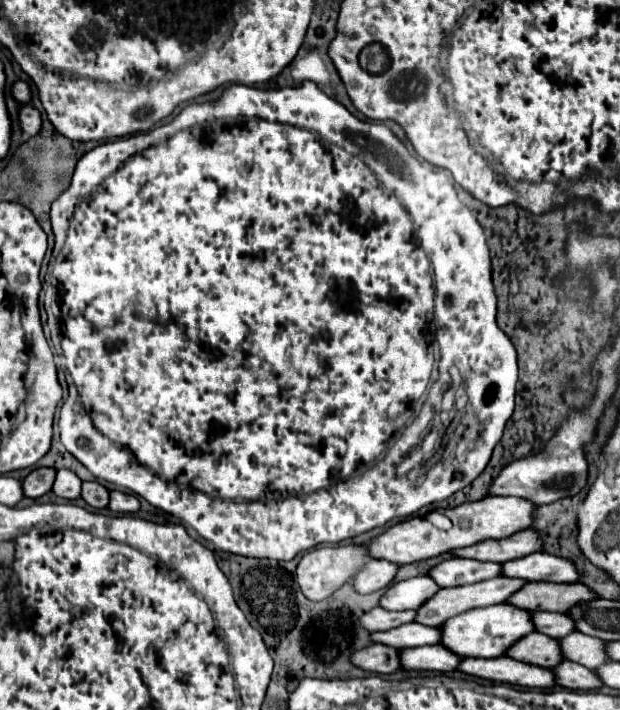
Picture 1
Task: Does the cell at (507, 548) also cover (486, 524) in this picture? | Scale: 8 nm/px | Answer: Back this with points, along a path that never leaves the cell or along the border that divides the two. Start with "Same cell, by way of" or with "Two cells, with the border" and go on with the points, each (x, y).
Two cells, with the border (452, 553), (452, 551), (458, 549), (477, 545), (479, 542), (502, 540), (530, 529)

